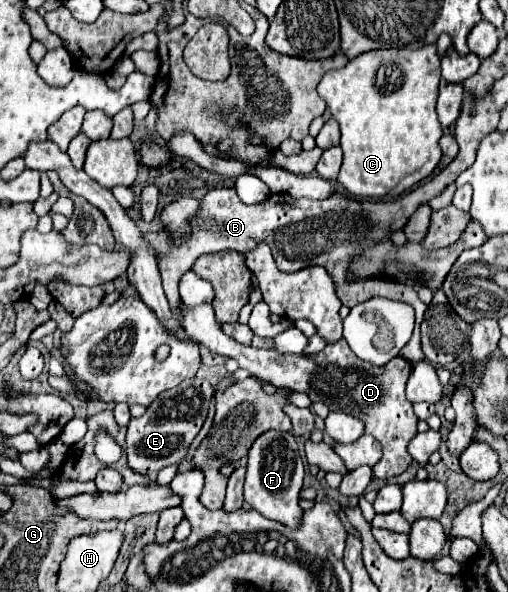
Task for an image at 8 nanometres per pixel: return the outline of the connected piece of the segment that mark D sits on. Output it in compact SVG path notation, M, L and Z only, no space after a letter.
M210 304L184 308L184 332L188 338L198 340L210 352L234 358L240 368L248 370L252 376L270 382L274 386L284 386L294 392L304 392L312 402L324 402L332 412L344 412L360 418L364 422L364 432L372 434L382 444L382 458L372 468L376 478L394 478L402 474L412 456L408 454L408 442L418 434L418 416L412 410L412 402L404 396L412 364L402 356L392 358L386 366L374 366L360 360L348 346L344 338L328 344L318 354L280 354L276 348L252 348L236 342L220 330Z

